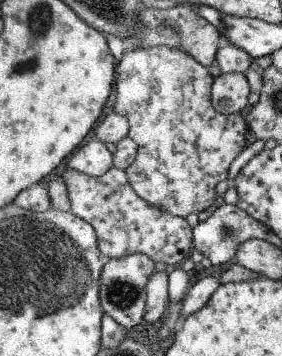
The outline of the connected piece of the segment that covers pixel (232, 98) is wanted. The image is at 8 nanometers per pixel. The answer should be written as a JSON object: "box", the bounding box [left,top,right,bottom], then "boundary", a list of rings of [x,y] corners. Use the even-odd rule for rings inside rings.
{"box":[211,73,250,114],"boundary":[[[222,73],[211,86],[211,103],[220,114],[240,113],[249,105],[250,92],[244,73]]]}

